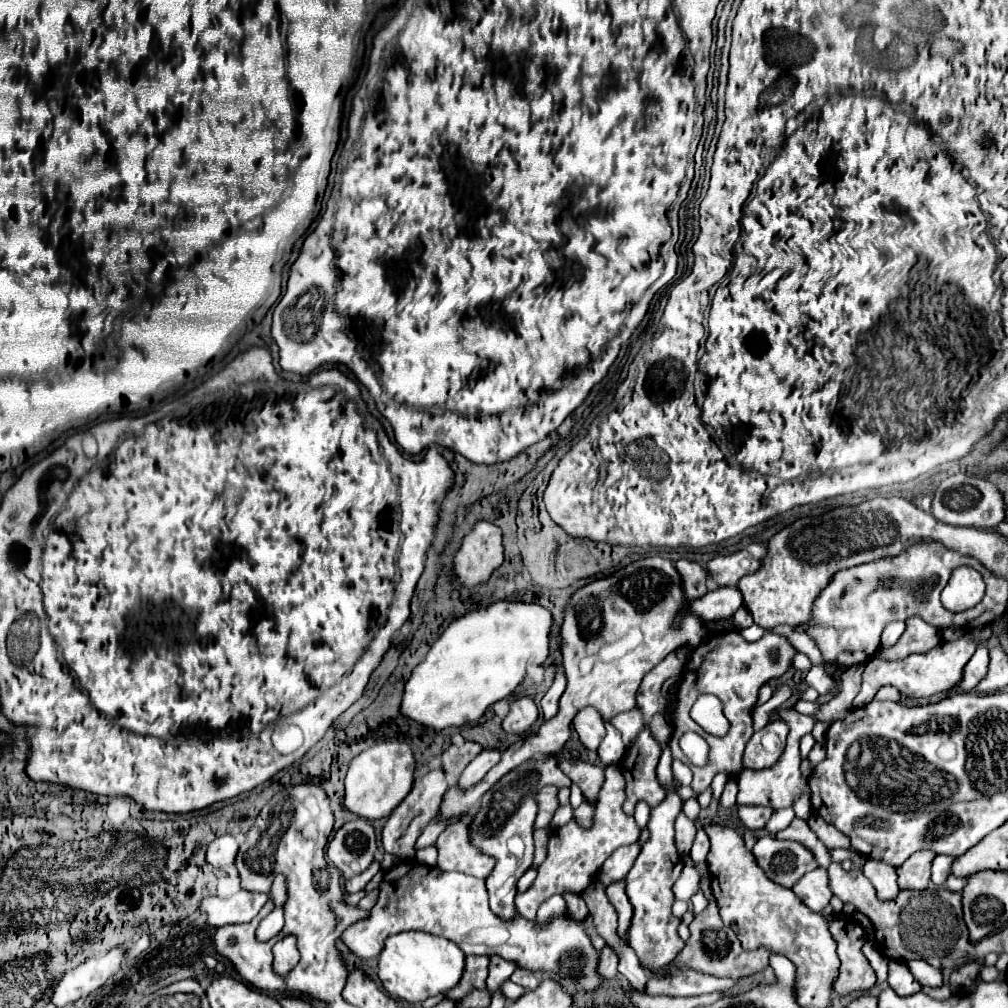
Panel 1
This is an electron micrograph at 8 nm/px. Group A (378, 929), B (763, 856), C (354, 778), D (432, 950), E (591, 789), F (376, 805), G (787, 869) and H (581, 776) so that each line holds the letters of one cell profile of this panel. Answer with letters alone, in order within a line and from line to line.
A
B G
C F
D
E H

